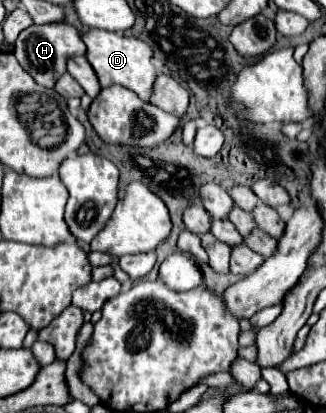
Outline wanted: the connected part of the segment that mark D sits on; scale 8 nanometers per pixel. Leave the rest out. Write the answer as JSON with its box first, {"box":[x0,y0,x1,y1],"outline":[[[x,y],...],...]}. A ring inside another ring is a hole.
{"box":[82,29,156,101],"outline":[[[90,29],[88,33],[84,33],[82,41],[86,43],[88,49],[86,57],[94,67],[102,87],[122,85],[134,91],[142,101],[150,101],[150,93],[156,81],[156,67],[152,65],[152,49],[144,41],[112,31],[98,31],[98,29]]]}

